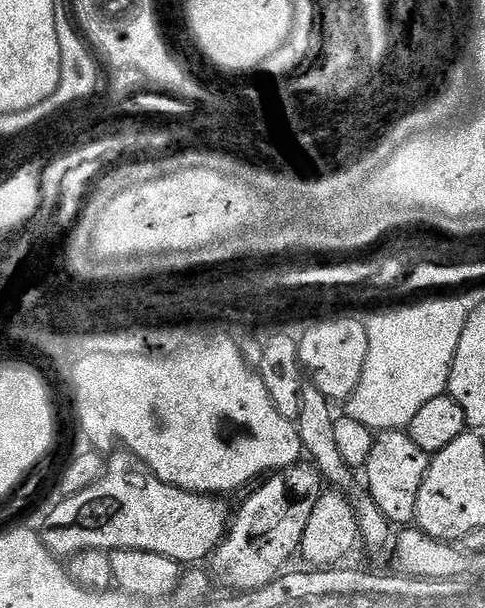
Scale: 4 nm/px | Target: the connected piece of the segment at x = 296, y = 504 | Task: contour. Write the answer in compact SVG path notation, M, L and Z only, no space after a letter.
M301 460L265 477L256 488L240 511L235 511L227 534L210 559L211 573L216 573L221 584L228 586L224 588L232 592L262 588L289 569L288 561L299 555L310 512L325 493L326 482L311 461Z

